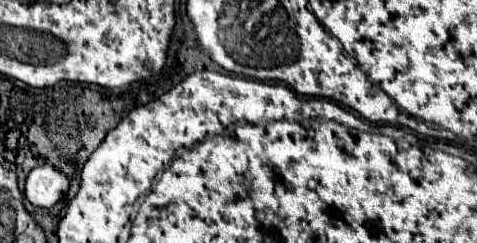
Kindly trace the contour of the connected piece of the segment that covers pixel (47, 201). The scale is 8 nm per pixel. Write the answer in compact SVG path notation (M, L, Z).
M52 164L36 166L26 180L24 194L36 206L54 206L70 188L70 178Z

